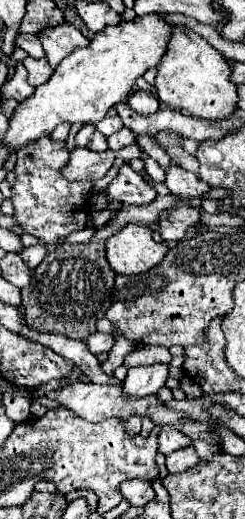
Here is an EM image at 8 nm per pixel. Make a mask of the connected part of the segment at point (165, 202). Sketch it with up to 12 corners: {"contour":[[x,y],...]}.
{"contour":[[176,204],[126,206],[86,244],[62,244],[22,290],[38,332],[86,340],[112,302],[104,242],[128,222],[154,224]]}

